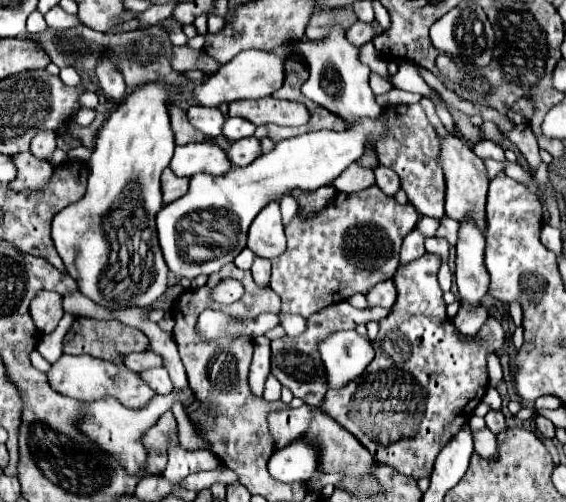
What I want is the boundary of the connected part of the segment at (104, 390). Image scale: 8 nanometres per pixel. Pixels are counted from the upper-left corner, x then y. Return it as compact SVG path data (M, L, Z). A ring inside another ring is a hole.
M63 353L51 365L47 375L49 375L49 385L53 391L67 395L67 397L73 397L73 399L79 399L79 401L97 401L103 397L113 397L129 409L139 409L155 395L151 391L151 387L145 387L145 381L137 373L129 371L125 365L115 365L109 361L93 359L89 355L73 357L73 355Z

